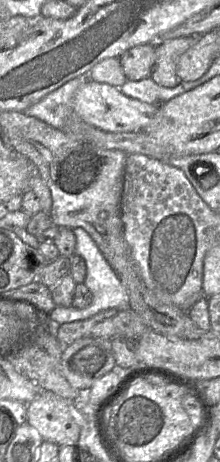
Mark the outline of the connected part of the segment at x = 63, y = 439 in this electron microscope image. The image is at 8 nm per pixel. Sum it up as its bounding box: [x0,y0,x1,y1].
[27,391,83,446]

